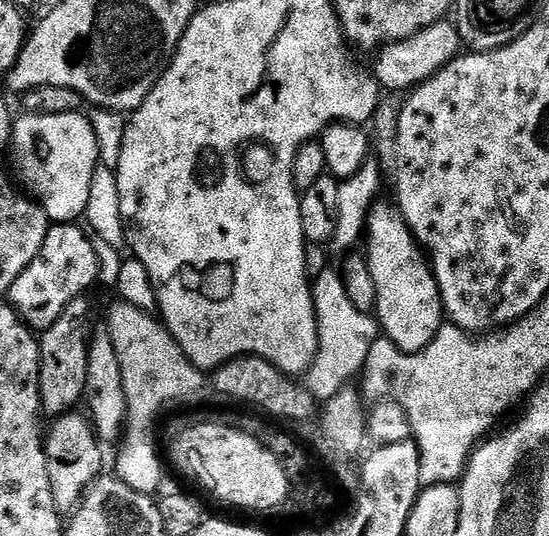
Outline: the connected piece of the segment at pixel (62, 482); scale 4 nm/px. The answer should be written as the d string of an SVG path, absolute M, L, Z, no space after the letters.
M72 410L63 416L54 417L45 432L43 449L47 463L49 486L55 499L55 507L67 514L74 509L85 490L104 471L104 445L95 434L91 421L82 411Z

